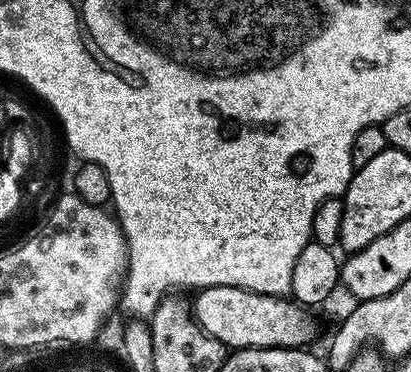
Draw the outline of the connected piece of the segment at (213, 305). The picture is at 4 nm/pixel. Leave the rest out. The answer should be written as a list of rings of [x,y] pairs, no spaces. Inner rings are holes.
[[[203,287],[192,296],[191,310],[197,324],[226,349],[242,347],[295,347],[309,345],[317,335],[317,323],[310,308],[280,295],[264,295],[238,287]]]

